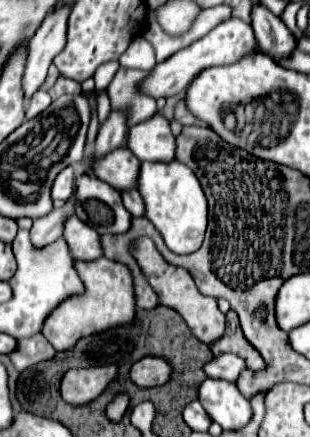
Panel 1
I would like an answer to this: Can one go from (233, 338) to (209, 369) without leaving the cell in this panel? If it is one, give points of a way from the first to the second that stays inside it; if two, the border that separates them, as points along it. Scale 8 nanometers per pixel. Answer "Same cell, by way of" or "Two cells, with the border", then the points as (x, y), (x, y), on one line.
Two cells, with the border (212, 355), (219, 355), (222, 353), (232, 352), (233, 354), (240, 356), (245, 361), (246, 369)

